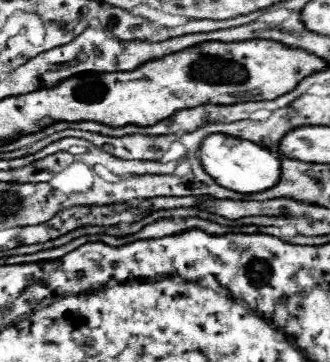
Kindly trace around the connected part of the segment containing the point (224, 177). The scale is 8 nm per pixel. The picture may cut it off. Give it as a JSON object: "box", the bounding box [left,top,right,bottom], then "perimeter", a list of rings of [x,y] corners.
{"box":[201,134,281,194],"perimeter":[[[225,134],[207,136],[201,144],[201,162],[217,184],[239,194],[255,194],[269,190],[271,186],[277,186],[281,178],[281,158],[275,152],[235,136],[225,136]]]}

